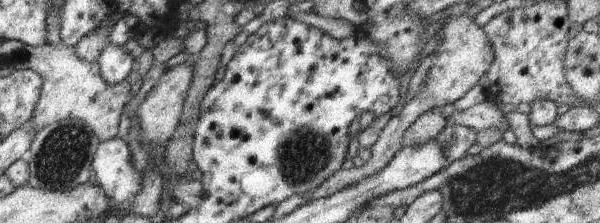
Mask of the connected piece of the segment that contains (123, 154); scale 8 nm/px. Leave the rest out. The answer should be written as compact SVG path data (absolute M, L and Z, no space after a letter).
M122 138L100 141L91 166L99 186L116 202L129 202L142 188L142 176L134 170L128 144Z

